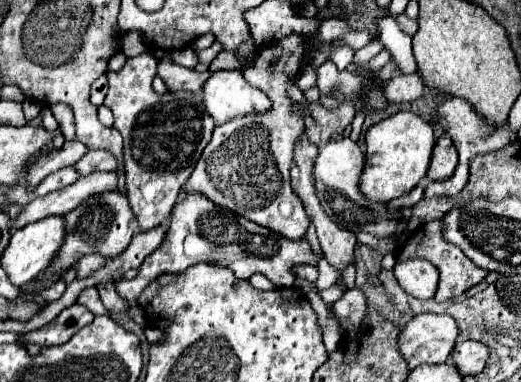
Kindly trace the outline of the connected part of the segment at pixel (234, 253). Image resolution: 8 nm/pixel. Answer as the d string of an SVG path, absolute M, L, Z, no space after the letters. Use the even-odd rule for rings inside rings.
M189 194L181 202L177 202L177 206L173 208L173 218L171 218L171 226L169 226L165 242L151 256L147 256L143 260L143 264L139 268L139 274L133 280L123 280L123 278L115 280L115 288L117 288L117 294L123 296L129 302L131 308L139 308L137 300L139 300L141 292L157 276L161 276L165 272L175 272L175 274L183 272L191 264L197 264L197 262L215 262L215 264L227 266L237 274L237 278L245 278L245 280L249 276L261 272L275 286L291 288L293 280L295 280L293 268L299 266L299 264L317 264L321 258L323 258L323 254L315 254L305 238L301 238L301 240L283 238L281 234L277 234L277 232L273 232L269 228L253 224L247 218L241 218L241 216L237 216L237 214L233 214L229 210L223 210L223 208L215 206L211 200L207 200L201 194ZM187 234L201 236L213 248L213 252L193 256L193 258L185 256L183 240L185 240Z

